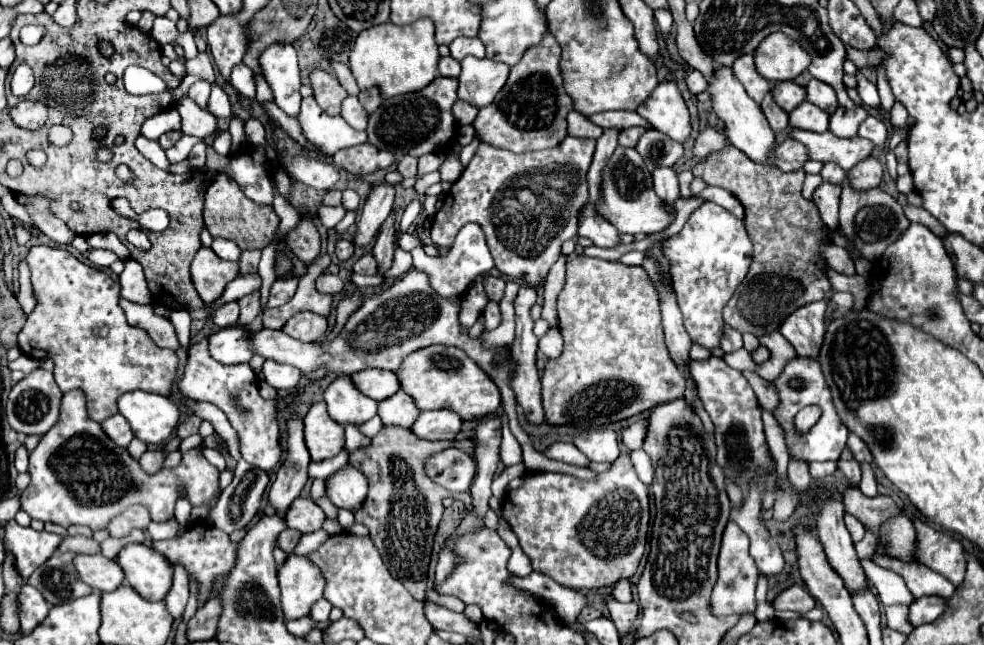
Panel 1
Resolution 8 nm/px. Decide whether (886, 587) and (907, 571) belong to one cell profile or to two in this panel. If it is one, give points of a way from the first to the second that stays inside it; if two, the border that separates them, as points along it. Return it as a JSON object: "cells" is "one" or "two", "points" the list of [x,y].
{"cells":"two","points":[[874,559],[877,565],[890,569],[903,577],[909,591],[916,598]]}

